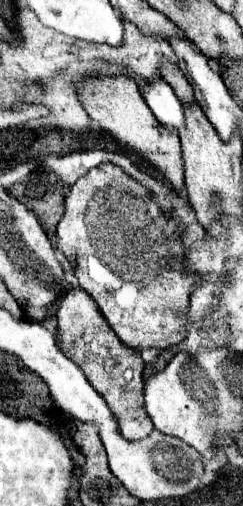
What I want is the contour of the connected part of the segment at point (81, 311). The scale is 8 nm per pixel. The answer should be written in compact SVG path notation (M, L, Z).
M78 287L64 297L56 313L56 319L58 319L56 337L60 351L64 351L66 357L72 359L84 371L94 389L100 395L104 395L104 401L118 419L120 435L126 441L138 441L146 437L154 429L154 425L144 409L144 379L142 379L144 361L140 359L140 355L136 355L116 337L116 333L110 329L100 309L96 307L94 299L88 293L80 291Z

